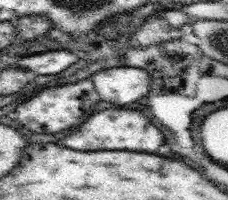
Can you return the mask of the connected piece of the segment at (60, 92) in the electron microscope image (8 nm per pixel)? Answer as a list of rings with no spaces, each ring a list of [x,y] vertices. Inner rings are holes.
[[[79,80],[75,84],[65,84],[65,86],[51,86],[51,88],[45,88],[43,92],[39,92],[37,96],[33,96],[31,100],[23,102],[17,108],[17,116],[19,116],[17,120],[33,132],[55,134],[69,126],[79,126],[87,118],[87,112],[91,110],[91,106],[97,102],[99,102],[99,96],[97,96],[91,80]]]

